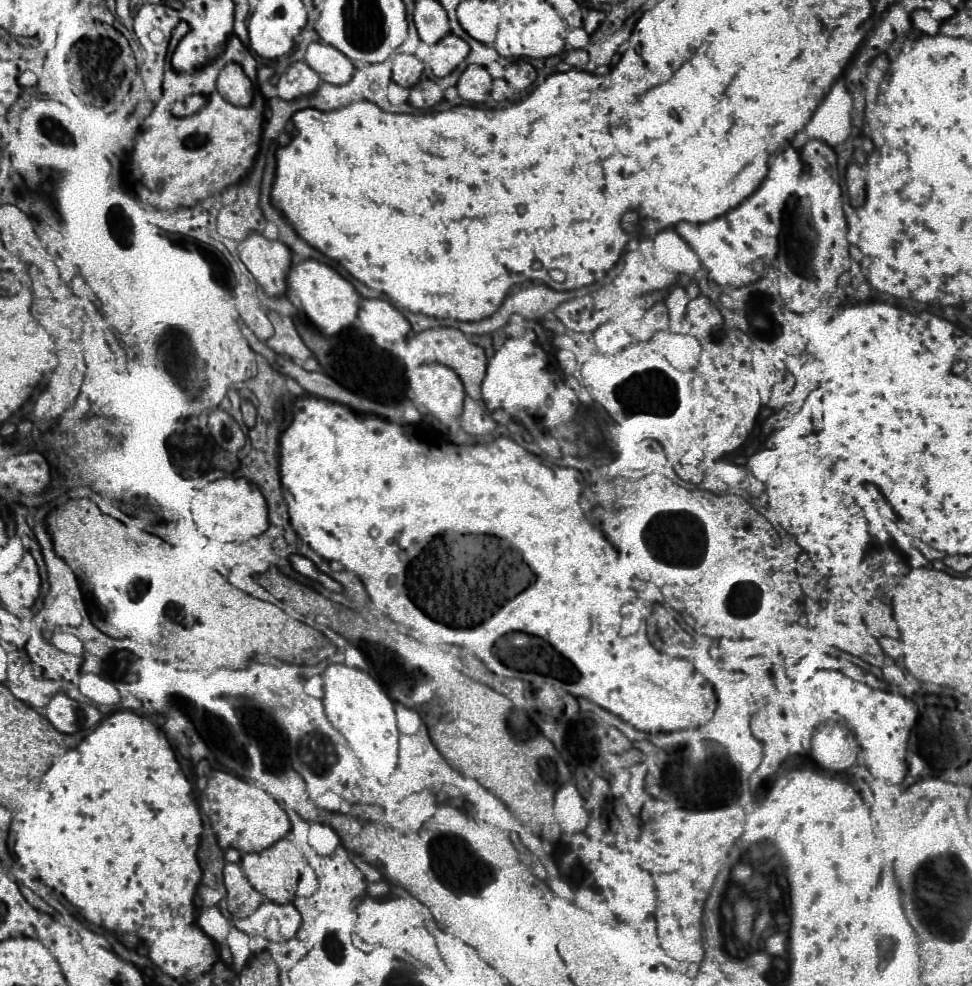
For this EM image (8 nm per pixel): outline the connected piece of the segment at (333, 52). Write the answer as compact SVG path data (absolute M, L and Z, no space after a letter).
M312 42L306 50L306 64L320 74L320 78L328 84L348 84L354 76L354 64L350 58L346 58L340 50L322 44Z

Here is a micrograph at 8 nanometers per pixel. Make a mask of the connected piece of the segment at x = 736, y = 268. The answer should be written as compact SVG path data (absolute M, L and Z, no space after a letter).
M786 148L780 156L770 160L770 172L762 186L748 196L740 206L726 212L724 216L704 222L690 224L682 222L676 226L680 236L688 242L688 246L698 254L702 266L708 270L710 278L720 286L744 286L756 282L764 274L766 266L774 260L778 252L778 232L780 232L780 214L786 198L796 190L798 176L802 172L802 162L798 152Z

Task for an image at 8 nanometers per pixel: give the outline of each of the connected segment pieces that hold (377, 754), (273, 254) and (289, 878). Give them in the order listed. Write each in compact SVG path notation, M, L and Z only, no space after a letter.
M328 664L322 672L322 682L324 682L324 696L322 696L322 706L326 712L326 718L330 724L352 744L352 750L364 760L364 762L380 762L386 756L396 756L398 754L398 726L396 726L396 716L394 716L394 700L388 698L388 694L380 688L380 684L364 670L360 668L350 668L346 664Z
M252 232L236 246L236 254L268 296L284 294L284 276L290 268L290 250L284 242Z
M286 838L278 840L276 844L268 846L262 852L248 852L248 854L242 854L242 858L240 858L240 868L242 868L244 876L248 878L248 882L264 898L268 898L272 902L278 902L278 904L292 902L292 898L296 896L296 884L298 884L298 878L300 878L298 866L300 866L300 854L294 848L294 844Z

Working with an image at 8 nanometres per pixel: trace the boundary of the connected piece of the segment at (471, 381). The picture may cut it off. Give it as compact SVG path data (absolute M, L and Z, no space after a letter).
M438 326L438 328L428 328L422 332L410 332L406 336L406 350L408 350L408 358L406 358L408 364L424 364L424 362L446 364L462 378L466 394L474 400L480 398L480 384L482 384L484 370L486 370L486 356L484 356L484 350L468 342L466 336L458 328Z

